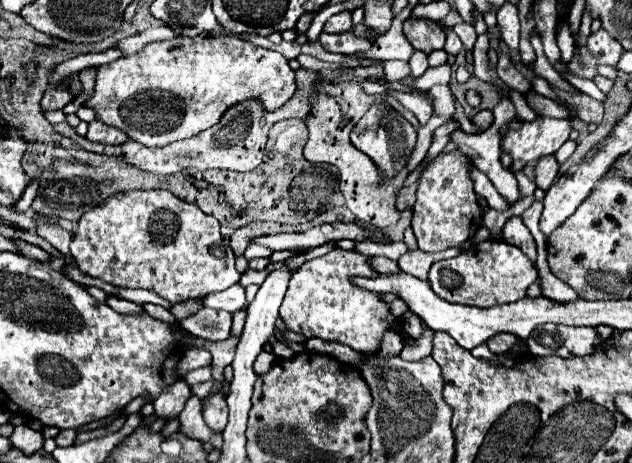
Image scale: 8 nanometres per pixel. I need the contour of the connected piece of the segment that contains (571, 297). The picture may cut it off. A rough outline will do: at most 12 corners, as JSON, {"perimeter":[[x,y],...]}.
{"perimeter":[[546,244],[538,246],[540,286],[548,300],[568,304],[578,300],[574,288],[548,268]]}

